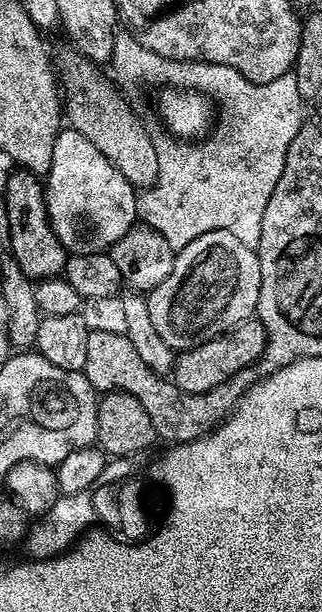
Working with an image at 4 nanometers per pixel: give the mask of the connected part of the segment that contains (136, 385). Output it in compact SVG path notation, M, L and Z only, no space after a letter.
M90 331L86 337L88 357L84 373L94 387L95 392L127 391L144 405L148 417L154 426L154 434L159 440L170 439L171 444L190 443L201 435L214 430L227 415L237 407L239 399L245 395L248 388L256 382L255 376L239 373L231 375L221 387L213 392L214 403L205 403L202 397L184 397L176 384L157 375L144 363L140 353L132 347L132 341L126 334L116 332Z

